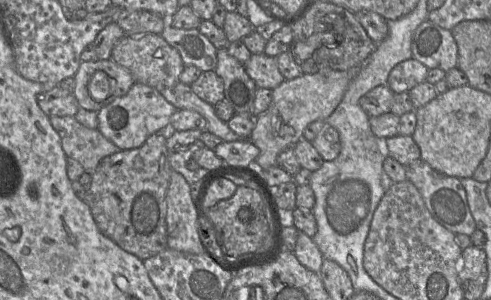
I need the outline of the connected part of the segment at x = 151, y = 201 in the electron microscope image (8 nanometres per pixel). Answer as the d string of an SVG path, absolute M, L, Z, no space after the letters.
M166 132L152 134L144 144L105 157L91 174L85 203L98 230L124 251L144 261L168 249L166 192L171 167Z

